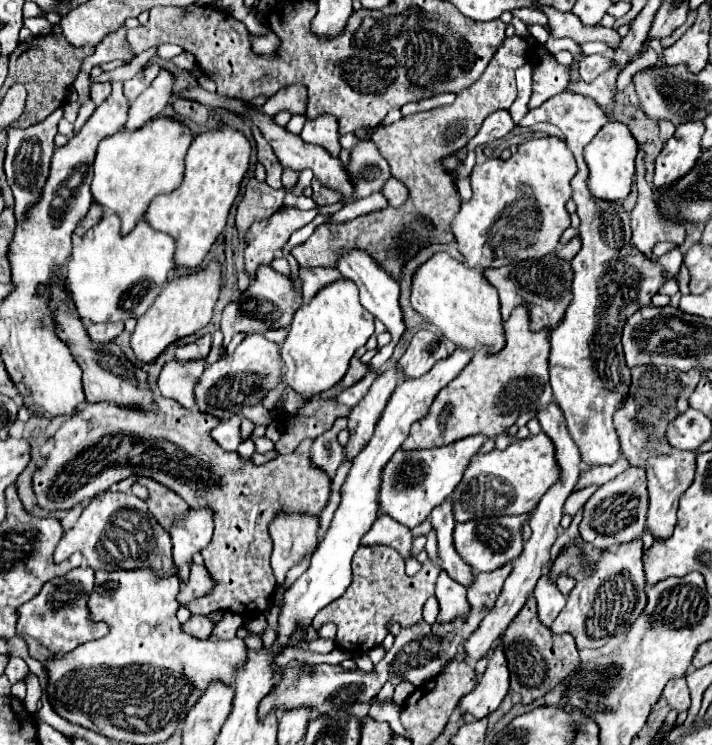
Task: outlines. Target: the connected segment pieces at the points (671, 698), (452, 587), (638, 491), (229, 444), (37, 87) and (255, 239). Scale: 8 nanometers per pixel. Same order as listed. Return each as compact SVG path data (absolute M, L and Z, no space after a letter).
M684 678L670 680L664 688L664 698L668 700L668 706L678 714L686 712L690 708L690 692L688 692L686 680Z
M442 570L440 576L438 576L438 582L436 582L436 598L440 602L440 614L438 614L438 622L440 624L452 622L458 616L464 618L472 610L472 606L468 604L468 598L466 598L466 586L454 582L446 574L446 570Z
M628 468L614 480L602 484L584 504L580 534L584 542L592 544L598 550L606 550L612 544L630 542L642 534L646 526L646 510L648 510L646 474L642 468Z
M232 416L230 420L222 422L218 428L212 430L212 438L224 448L224 450L236 450L242 444L240 436L240 418Z
M46 34L34 38L30 44L20 44L10 54L10 68L8 78L16 78L16 82L24 84L28 90L26 98L26 110L24 114L12 124L14 128L28 128L36 122L42 122L48 114L52 114L56 108L60 108L66 102L66 88L76 80L82 62L86 56L92 56L92 46L72 46L62 34Z
M338 202L325 208L318 208L318 210L308 210L308 212L292 208L292 206L282 206L282 210L278 210L270 218L262 222L254 222L250 226L250 232L246 234L246 250L244 250L246 272L254 276L258 264L270 264L274 256L284 248L292 232L312 222L318 212L332 215L342 206L344 203Z

